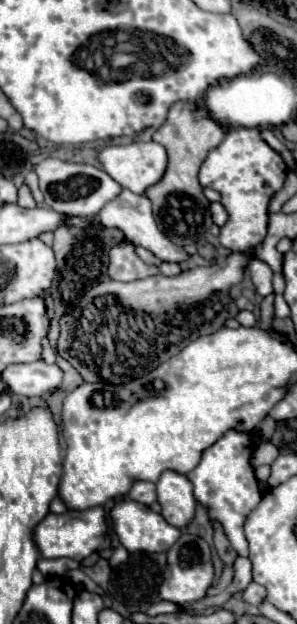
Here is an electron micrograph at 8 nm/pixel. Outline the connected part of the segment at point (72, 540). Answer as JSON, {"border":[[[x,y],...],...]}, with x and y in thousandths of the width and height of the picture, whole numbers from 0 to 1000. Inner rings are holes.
{"border":[[[343,811],[296,814],[283,821],[215,821],[215,824],[162,824],[114,849],[114,865],[135,878],[141,894],[242,894],[276,901],[310,885],[357,881],[370,875],[357,821]]]}

